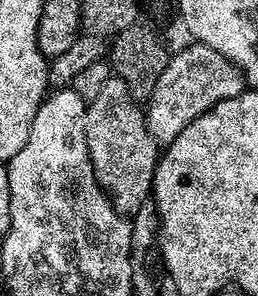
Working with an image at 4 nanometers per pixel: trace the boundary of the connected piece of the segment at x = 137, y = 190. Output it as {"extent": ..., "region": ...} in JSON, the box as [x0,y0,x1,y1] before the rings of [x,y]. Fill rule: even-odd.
{"extent":[84,74,158,218],"region":[[[113,74],[102,86],[102,90],[93,100],[87,101],[84,113],[84,125],[86,126],[86,146],[90,150],[90,162],[94,166],[94,174],[97,182],[104,187],[108,197],[112,200],[118,211],[131,218],[143,204],[149,203],[152,196],[152,183],[156,173],[158,159],[158,145],[148,129],[148,123],[144,117],[144,108],[132,97],[130,86],[124,80],[123,75]]]}

